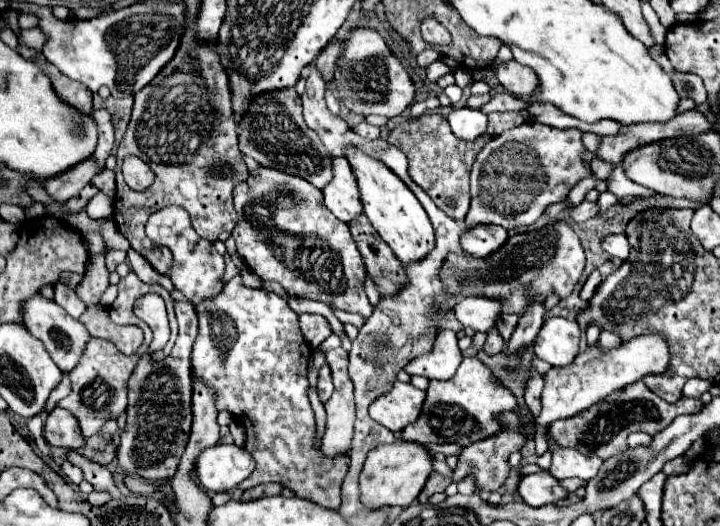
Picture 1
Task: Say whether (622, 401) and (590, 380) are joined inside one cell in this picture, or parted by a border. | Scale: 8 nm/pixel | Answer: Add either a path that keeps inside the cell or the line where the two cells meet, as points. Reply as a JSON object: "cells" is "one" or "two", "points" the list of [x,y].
{"cells":"two","points":[[554,421],[582,414],[584,411],[590,410],[590,407],[593,407],[596,403],[605,401],[611,394],[621,391],[630,385],[643,382]]}

